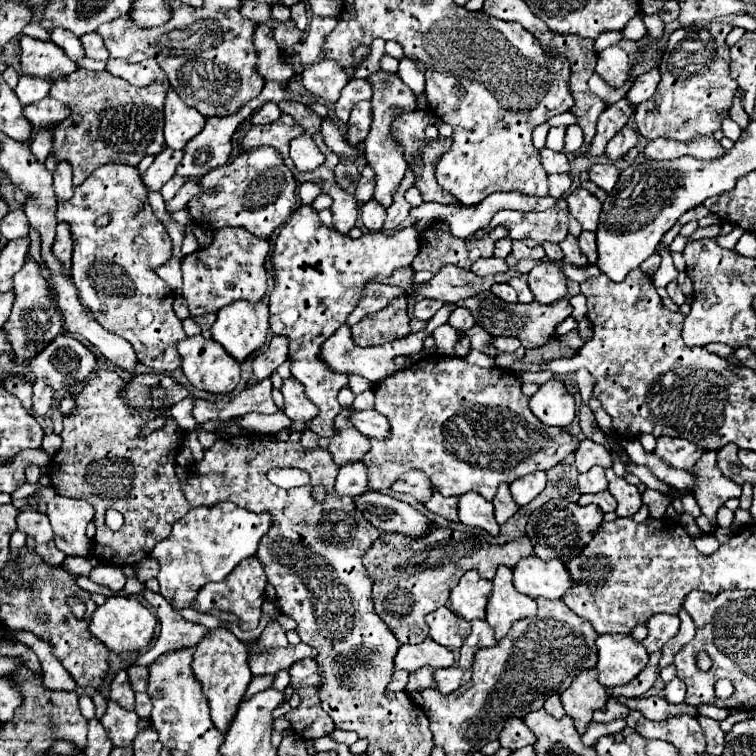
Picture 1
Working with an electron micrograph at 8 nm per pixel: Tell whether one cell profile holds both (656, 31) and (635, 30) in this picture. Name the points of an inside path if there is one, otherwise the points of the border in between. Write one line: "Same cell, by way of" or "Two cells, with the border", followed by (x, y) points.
Two cells, with the border (642, 14), (642, 18), (645, 22), (645, 27), (647, 27), (646, 38)

